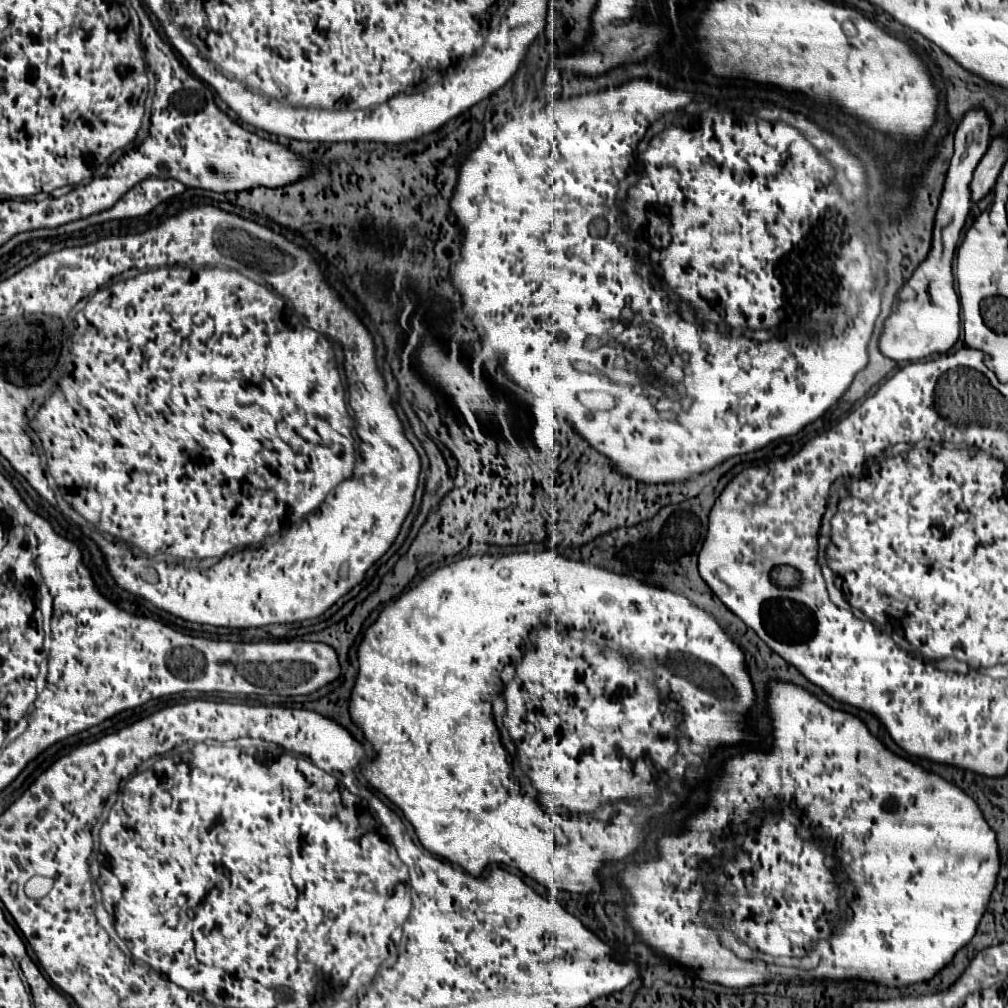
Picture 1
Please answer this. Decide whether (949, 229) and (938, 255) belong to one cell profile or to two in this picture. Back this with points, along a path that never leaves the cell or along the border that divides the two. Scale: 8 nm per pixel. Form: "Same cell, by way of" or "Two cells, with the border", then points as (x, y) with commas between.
Same cell, by way of (944, 263), (937, 260)

